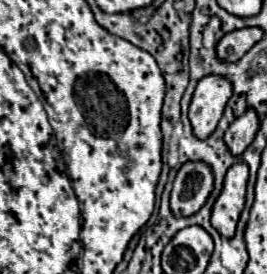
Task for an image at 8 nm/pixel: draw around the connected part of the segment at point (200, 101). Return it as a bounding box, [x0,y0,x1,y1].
[189,75,233,139]

